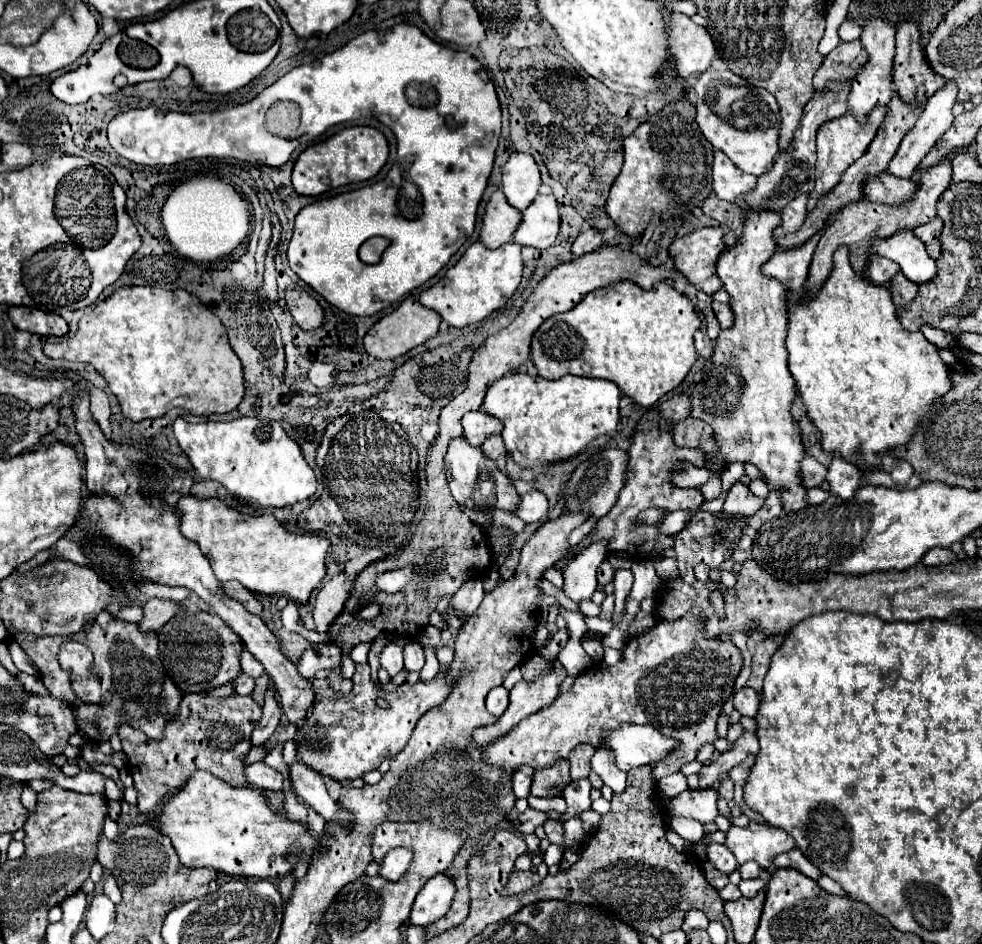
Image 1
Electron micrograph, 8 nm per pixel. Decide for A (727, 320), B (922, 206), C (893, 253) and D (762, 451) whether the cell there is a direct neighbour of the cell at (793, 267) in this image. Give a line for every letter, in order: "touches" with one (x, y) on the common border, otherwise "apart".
A: apart
B: touches (810, 263)
C: apart
D: touches (773, 276)

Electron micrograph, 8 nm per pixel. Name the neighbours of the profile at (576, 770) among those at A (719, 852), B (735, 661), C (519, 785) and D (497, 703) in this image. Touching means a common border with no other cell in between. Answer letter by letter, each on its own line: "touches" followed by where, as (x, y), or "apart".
A: apart
B: touches (581, 743)
C: apart
D: apart

